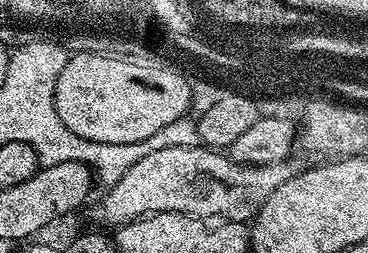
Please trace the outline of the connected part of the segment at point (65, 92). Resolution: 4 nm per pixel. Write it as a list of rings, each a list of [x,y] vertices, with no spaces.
[[[84,50],[78,52],[62,61],[63,69],[53,80],[57,115],[73,134],[81,134],[81,138],[89,138],[89,142],[132,144],[153,138],[153,134],[165,130],[169,122],[188,115],[188,90],[177,74],[178,68],[160,62],[154,67],[140,67],[140,64],[99,59]]]

